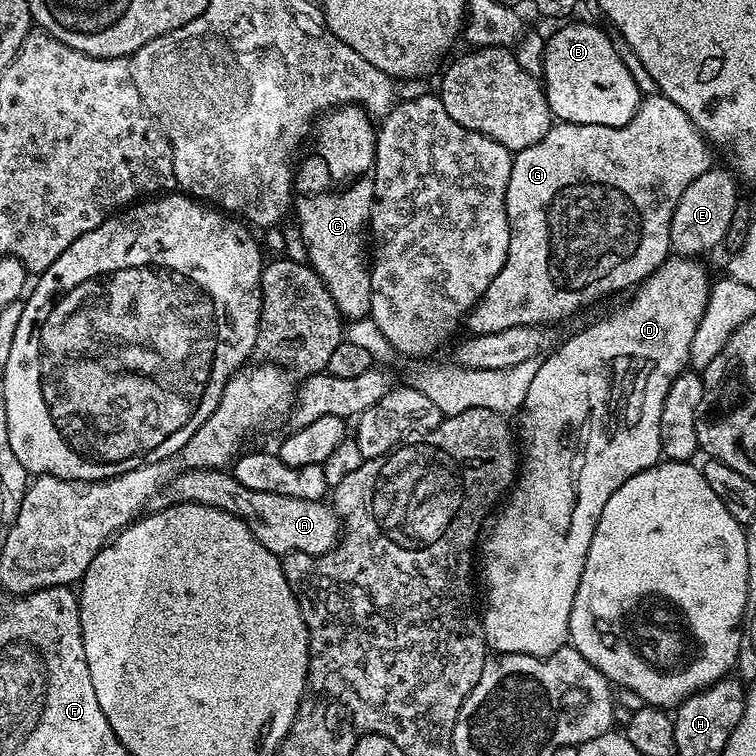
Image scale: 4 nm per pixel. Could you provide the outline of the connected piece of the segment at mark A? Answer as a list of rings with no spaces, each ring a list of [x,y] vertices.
[[[195,468],[172,479],[151,502],[153,509],[172,504],[214,506],[234,514],[274,555],[283,558],[288,552],[321,556],[335,548],[341,535],[340,518],[331,503],[306,498],[286,498],[286,494],[266,494],[266,490],[250,490],[242,486],[231,471],[224,468]]]

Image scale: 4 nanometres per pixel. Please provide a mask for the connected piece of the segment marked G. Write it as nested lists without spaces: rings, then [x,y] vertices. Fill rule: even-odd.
[[[645,95],[641,99],[638,110],[626,126],[594,126],[593,124],[566,124],[553,123],[552,129],[541,140],[534,142],[534,146],[526,146],[526,150],[515,153],[512,158],[510,170],[510,182],[506,186],[506,214],[510,224],[510,246],[506,254],[506,262],[502,270],[490,282],[486,294],[479,300],[476,307],[468,313],[466,325],[468,332],[473,336],[482,334],[494,334],[498,330],[510,330],[510,326],[522,326],[523,324],[535,324],[537,326],[551,325],[551,320],[560,320],[571,312],[604,296],[607,292],[620,292],[623,288],[635,289],[643,284],[644,279],[658,266],[662,266],[669,259],[671,240],[671,219],[674,218],[675,207],[686,188],[699,175],[706,174],[714,167],[712,161],[713,145],[704,139],[704,135],[690,122],[686,110],[682,106],[674,106],[670,98],[657,95]]]

